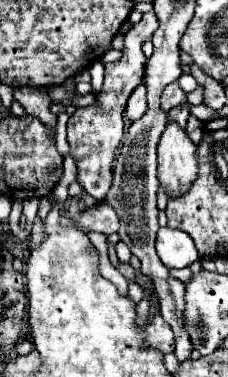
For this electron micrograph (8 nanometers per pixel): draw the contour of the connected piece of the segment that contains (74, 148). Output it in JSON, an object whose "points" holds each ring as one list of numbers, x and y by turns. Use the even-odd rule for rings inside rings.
{"points":[[126,41,122,47,122,59,104,65,106,69,104,85,102,85,102,91,96,93,94,105,76,109,76,113,68,119,68,145,70,145,70,155,74,157,78,167,78,183,96,201,104,201,112,185,112,161,114,161,116,149,122,143,122,137,120,137,122,113,132,91,144,83,144,65,146,65,146,57,142,53,142,45]]}

